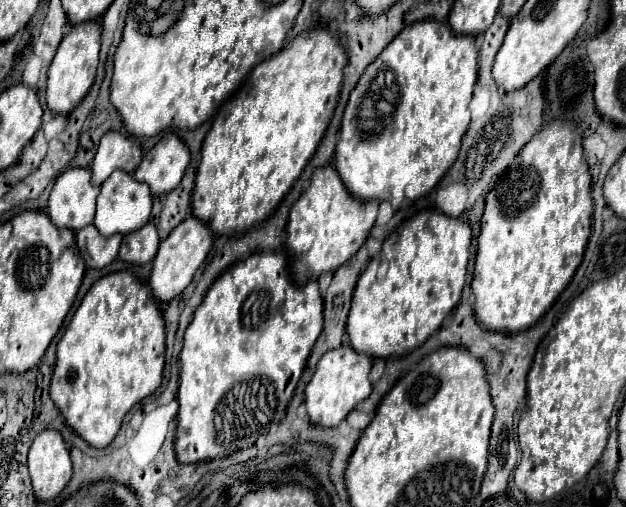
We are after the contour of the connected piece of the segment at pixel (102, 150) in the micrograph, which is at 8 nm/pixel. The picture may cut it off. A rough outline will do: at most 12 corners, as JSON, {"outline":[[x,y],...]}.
{"outline":[[106,132],[98,144],[92,184],[114,170],[134,172],[142,160],[136,140]]}

